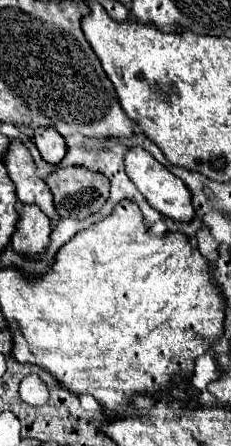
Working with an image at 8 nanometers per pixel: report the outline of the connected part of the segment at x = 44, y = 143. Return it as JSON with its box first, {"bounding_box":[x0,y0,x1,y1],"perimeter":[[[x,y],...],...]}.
{"bounding_box":[33,126,67,164],"perimeter":[[[51,126],[35,128],[33,142],[39,148],[43,160],[47,160],[51,164],[61,162],[61,158],[65,156],[65,150],[67,150],[65,148],[65,138],[61,134],[57,134],[57,130],[51,128]]]}

